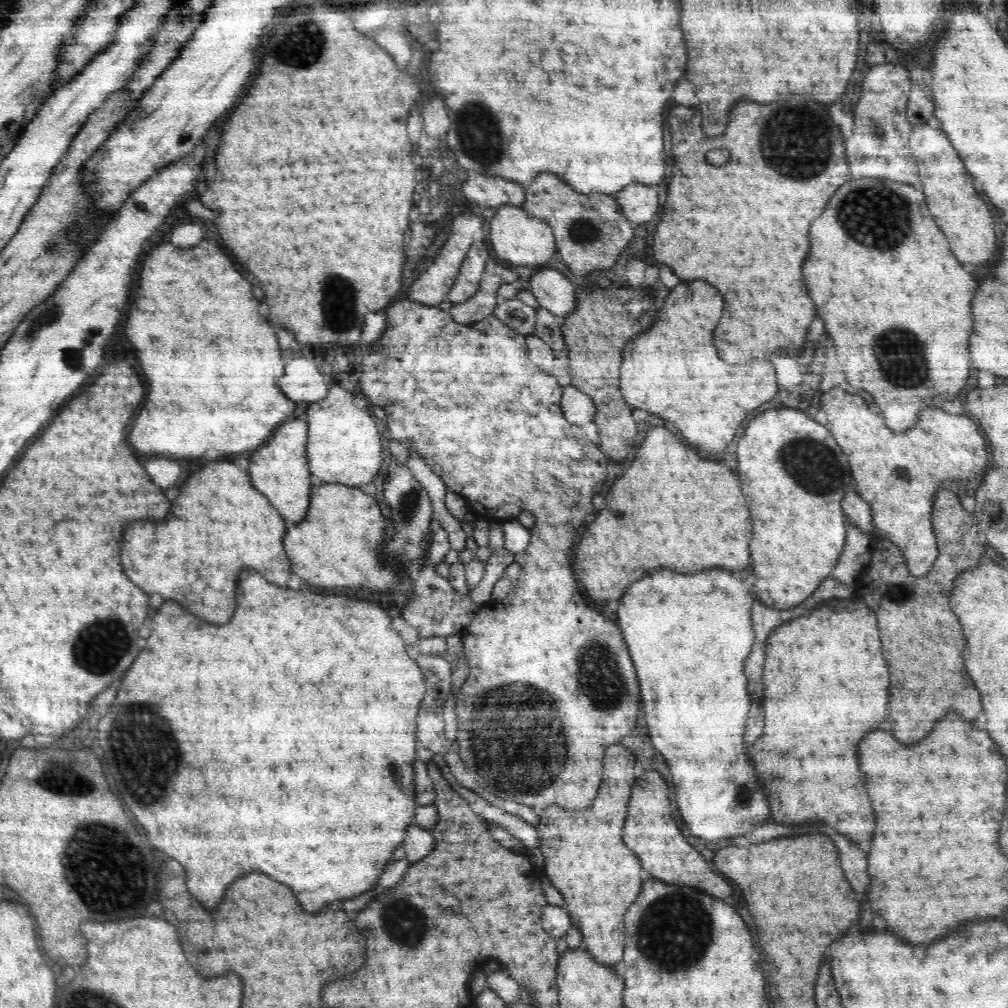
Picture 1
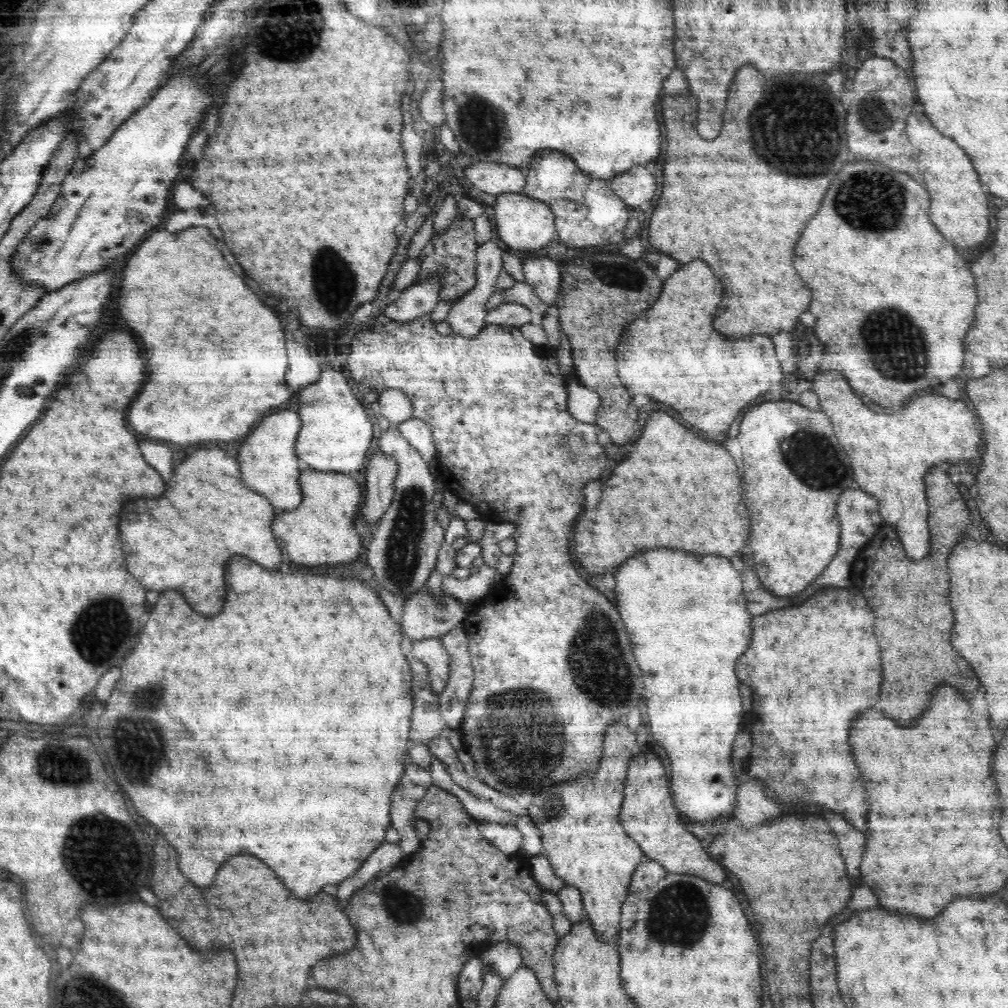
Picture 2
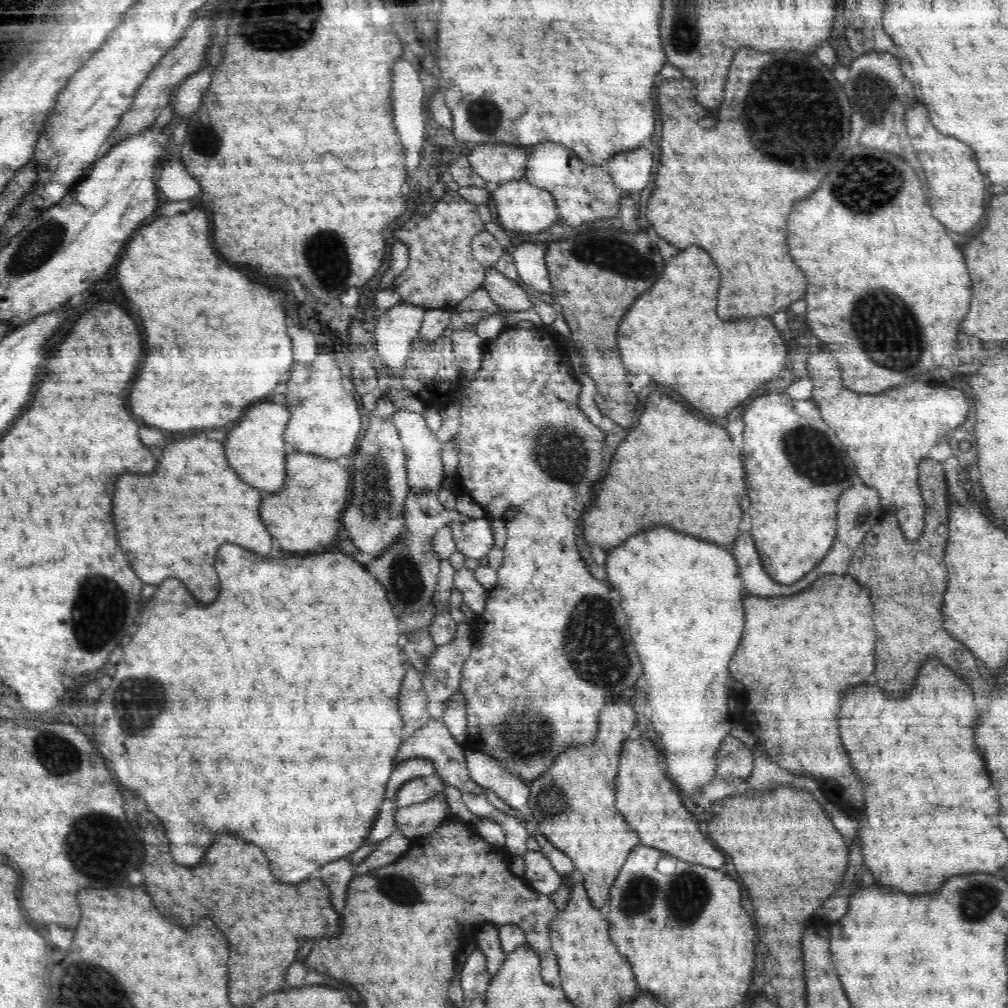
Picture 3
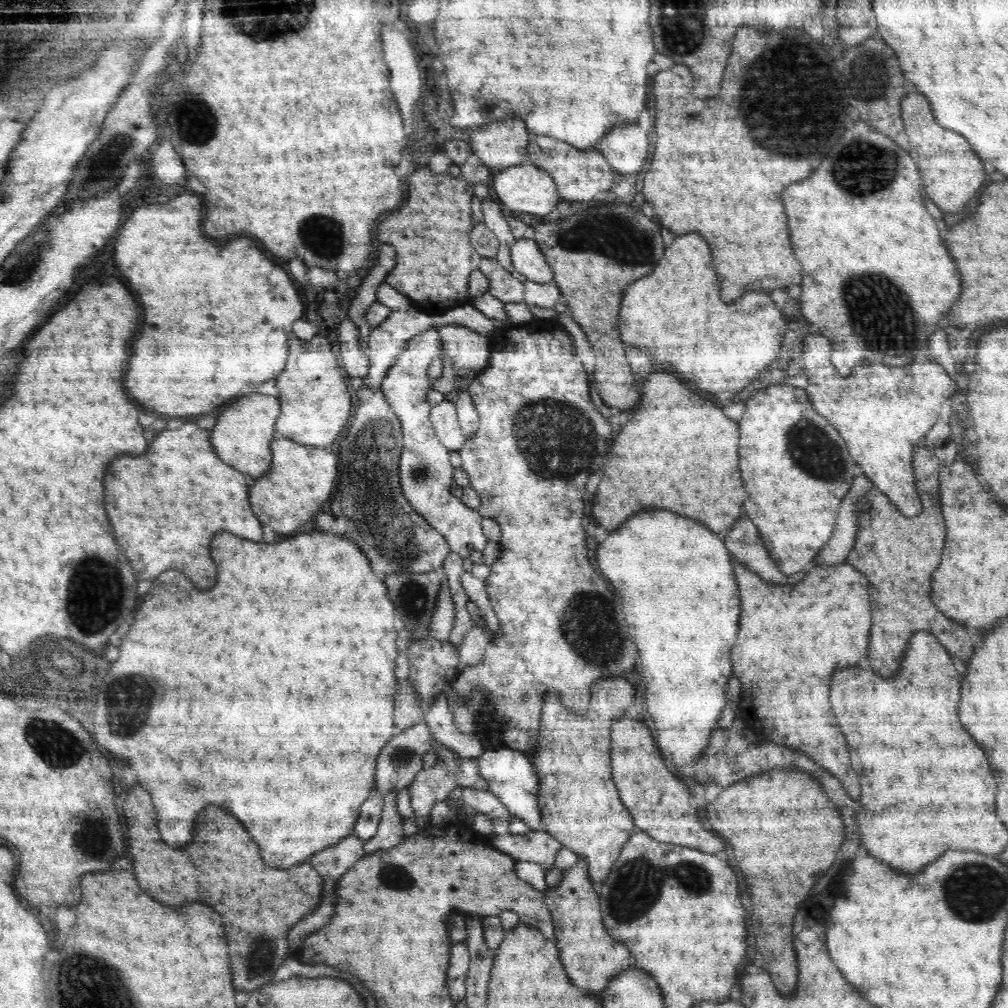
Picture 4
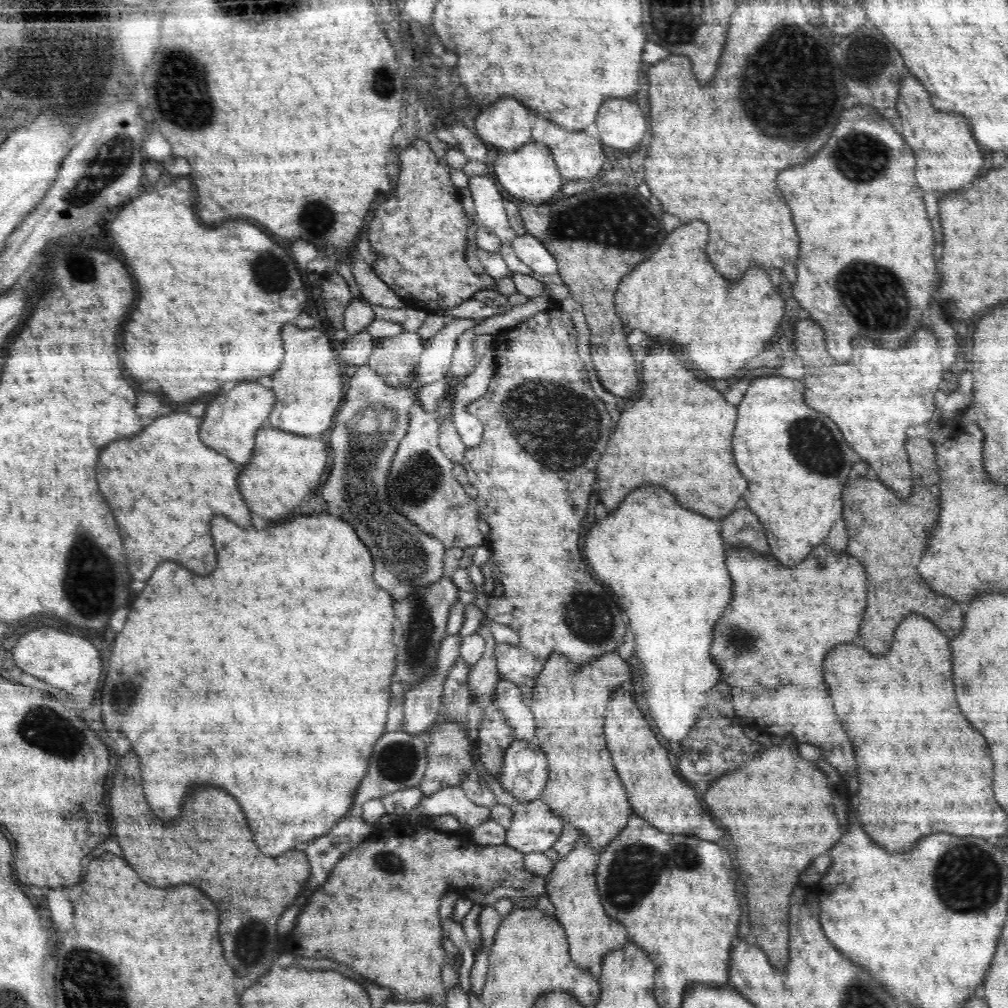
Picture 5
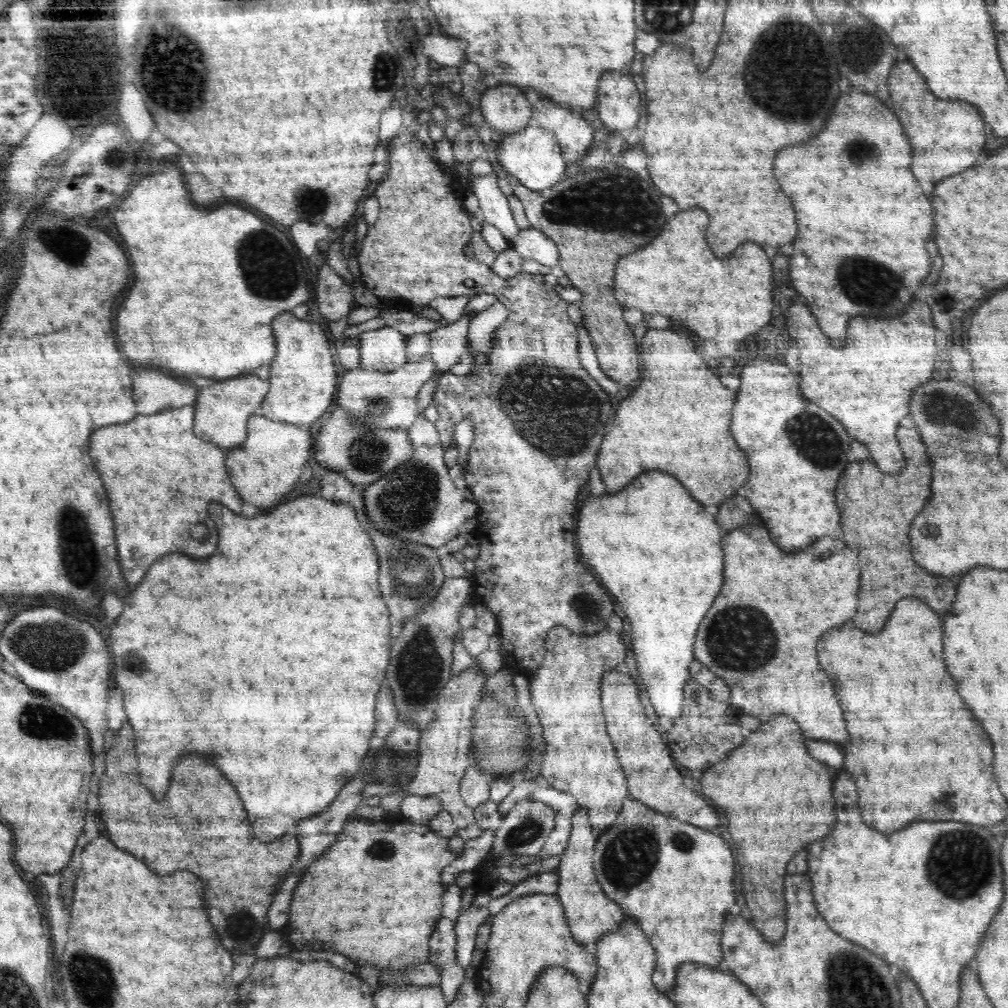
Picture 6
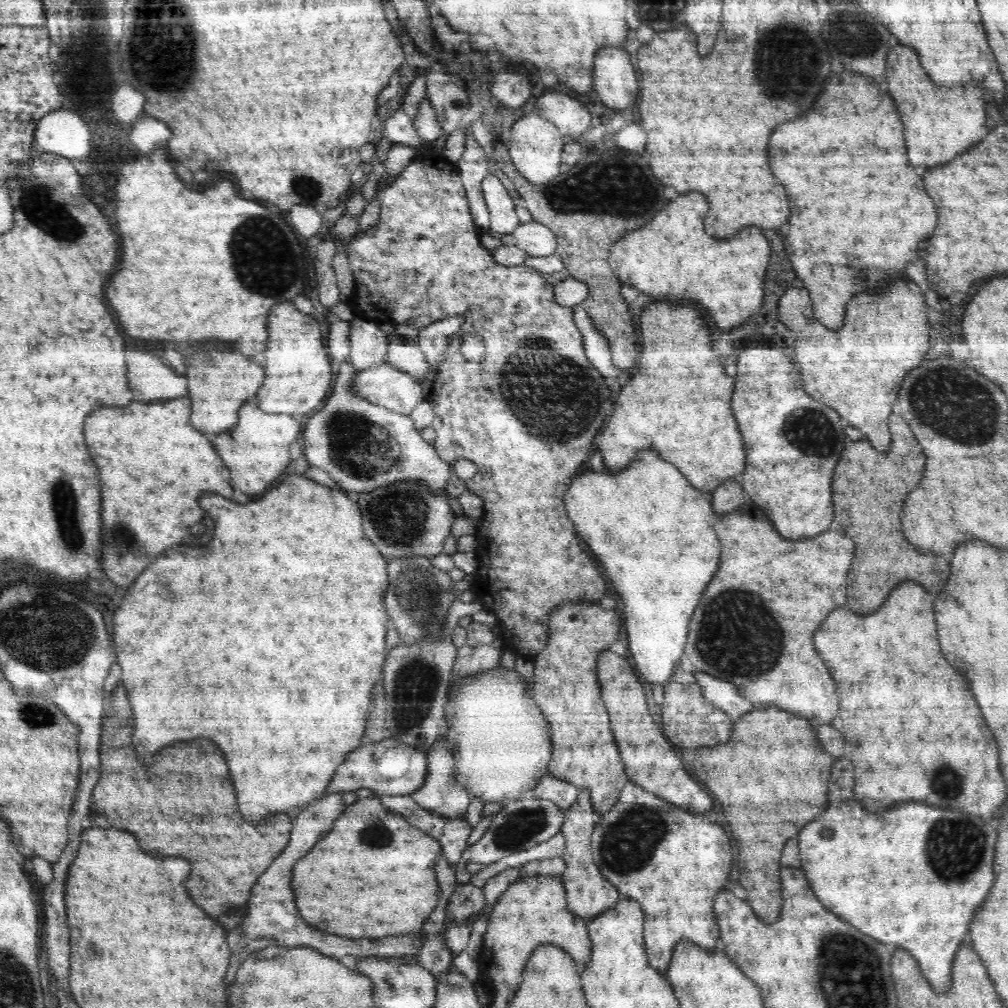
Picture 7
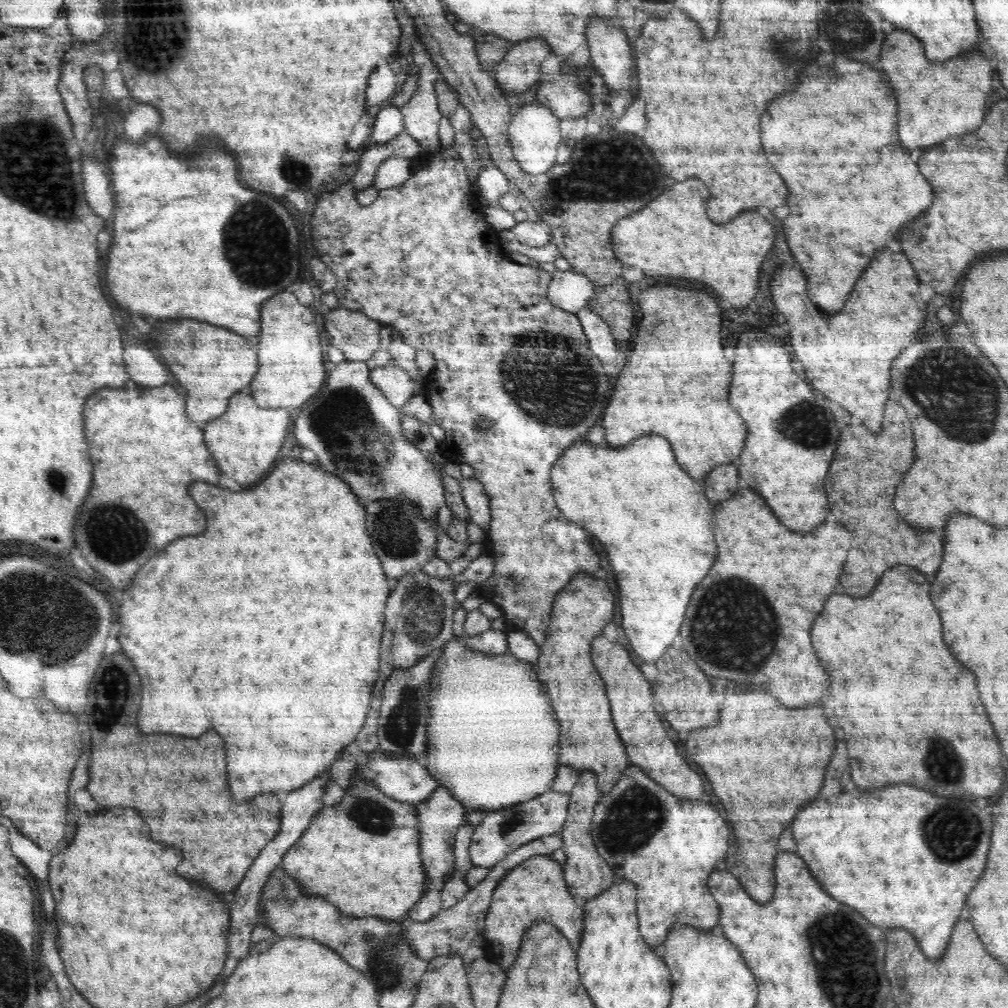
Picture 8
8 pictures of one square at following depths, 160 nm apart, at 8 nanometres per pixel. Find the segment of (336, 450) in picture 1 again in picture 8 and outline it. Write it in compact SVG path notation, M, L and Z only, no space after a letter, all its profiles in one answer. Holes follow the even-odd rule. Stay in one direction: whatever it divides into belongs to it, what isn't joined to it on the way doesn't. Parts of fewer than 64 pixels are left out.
M288 291L268 298L260 312L260 370L247 391L262 408L301 408L323 389L326 380L322 340L314 312Z

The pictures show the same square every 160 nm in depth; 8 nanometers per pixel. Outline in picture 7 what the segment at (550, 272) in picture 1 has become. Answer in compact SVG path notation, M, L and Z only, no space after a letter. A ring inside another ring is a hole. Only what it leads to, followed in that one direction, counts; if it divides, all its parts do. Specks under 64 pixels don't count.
M530 221L511 232L519 253L530 256L548 256L557 252L556 235L544 224Z

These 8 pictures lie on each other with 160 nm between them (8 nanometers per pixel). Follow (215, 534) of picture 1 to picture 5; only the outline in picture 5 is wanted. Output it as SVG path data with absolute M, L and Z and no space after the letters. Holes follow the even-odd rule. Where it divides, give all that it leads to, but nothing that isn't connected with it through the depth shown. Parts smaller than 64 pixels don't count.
M174 414L156 420L152 426L142 430L132 440L118 440L106 446L102 450L98 464L108 464L108 468L98 470L98 484L100 492L104 492L108 506L112 508L112 514L118 522L118 530L124 542L126 560L130 574L138 580L148 580L160 560L178 560L182 566L190 566L188 570L208 576L212 574L216 566L216 554L212 550L212 538L210 538L210 520L214 516L228 516L234 524L240 528L250 528L249 506L244 504L242 494L238 492L238 472L242 466L236 466L226 456L210 450L200 440L200 424L202 419L188 414Z

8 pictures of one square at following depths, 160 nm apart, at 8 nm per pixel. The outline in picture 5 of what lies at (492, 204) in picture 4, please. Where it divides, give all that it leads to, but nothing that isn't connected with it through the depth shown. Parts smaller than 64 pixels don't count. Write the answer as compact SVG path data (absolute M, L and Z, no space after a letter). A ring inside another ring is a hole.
M470 176L468 178L475 210L476 220L481 226L489 228L500 240L501 258L513 273L532 274L533 270L522 263L511 247L511 242L517 237L508 223L503 193L498 190L498 184L492 176Z

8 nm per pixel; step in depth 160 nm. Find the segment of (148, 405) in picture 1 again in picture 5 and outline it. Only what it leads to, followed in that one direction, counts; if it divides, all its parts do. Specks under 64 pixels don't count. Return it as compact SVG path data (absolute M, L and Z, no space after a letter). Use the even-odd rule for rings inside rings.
M176 180L172 188L139 190L124 206L126 210L112 224L112 236L138 282L138 304L124 328L124 352L128 354L122 362L128 376L136 384L156 382L160 394L174 404L192 404L230 380L274 374L284 358L282 328L307 305L294 260L254 224L228 220L216 228L202 226L194 216L188 180Z

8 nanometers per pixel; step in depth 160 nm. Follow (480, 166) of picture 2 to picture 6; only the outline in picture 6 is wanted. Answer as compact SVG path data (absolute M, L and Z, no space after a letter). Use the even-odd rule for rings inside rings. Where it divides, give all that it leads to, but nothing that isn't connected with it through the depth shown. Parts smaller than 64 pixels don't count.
M514 86L486 90L480 99L484 122L505 136L520 132L532 123L532 103Z

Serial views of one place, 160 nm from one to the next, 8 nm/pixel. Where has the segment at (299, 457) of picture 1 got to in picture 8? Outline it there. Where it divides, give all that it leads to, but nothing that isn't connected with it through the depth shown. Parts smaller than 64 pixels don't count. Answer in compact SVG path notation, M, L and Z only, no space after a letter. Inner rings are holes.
M180 320L156 322L152 326L152 334L156 334L154 344L160 348L170 372L184 388L187 416L197 425L202 425L198 422L220 418L226 412L230 398L236 392L246 392L258 372L258 358L250 348L252 344L230 330L210 326L206 322Z

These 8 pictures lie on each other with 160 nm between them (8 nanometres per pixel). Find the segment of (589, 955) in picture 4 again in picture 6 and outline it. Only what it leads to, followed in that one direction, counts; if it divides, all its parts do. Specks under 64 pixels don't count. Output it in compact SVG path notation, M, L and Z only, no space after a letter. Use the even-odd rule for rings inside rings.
M579 807L572 818L568 846L560 857L560 865L557 868L558 888L556 895L563 906L569 931L576 942L588 949L593 949L604 934L618 930L622 920L626 918L620 906L605 895L597 881L593 869L593 856L598 835L590 824L587 810Z

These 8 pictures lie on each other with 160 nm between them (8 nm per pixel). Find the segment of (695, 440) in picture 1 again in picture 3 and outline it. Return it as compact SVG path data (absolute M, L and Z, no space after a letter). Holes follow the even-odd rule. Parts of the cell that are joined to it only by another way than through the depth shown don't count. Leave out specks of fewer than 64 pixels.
M690 246L672 258L650 292L634 302L617 332L617 348L627 372L644 372L664 388L672 386L672 392L706 418L730 414L758 386L778 377L787 361L784 341L770 320L722 322L716 316L718 284L720 274L708 252Z

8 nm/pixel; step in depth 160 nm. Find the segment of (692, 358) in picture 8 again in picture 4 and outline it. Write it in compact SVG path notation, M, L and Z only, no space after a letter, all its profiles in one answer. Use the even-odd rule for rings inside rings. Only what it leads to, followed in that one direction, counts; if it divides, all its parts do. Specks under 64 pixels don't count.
M654 372L644 382L638 412L618 434L610 450L608 462L604 466L604 480L596 492L592 516L600 526L612 532L618 530L636 512L656 508L692 518L712 532L720 532L730 530L740 516L742 502L746 498L742 486L744 482L738 462L738 424L726 418L722 408L690 392L674 374Z

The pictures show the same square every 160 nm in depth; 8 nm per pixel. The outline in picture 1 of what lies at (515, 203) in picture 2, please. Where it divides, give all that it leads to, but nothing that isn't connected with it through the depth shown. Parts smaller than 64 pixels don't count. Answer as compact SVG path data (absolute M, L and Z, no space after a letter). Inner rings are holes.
M504 204L495 210L490 221L490 246L494 256L505 266L527 266L528 268L542 268L555 258L557 247L553 230L545 220L532 218L526 214L523 207Z

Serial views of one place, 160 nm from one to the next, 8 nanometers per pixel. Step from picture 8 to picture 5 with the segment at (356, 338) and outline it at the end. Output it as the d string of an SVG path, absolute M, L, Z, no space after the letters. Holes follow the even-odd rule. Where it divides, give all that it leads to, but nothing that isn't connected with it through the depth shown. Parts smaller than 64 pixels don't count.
M405 331L398 336L380 338L374 341L368 365L388 386L414 389L417 386L414 374L424 343L420 332Z

